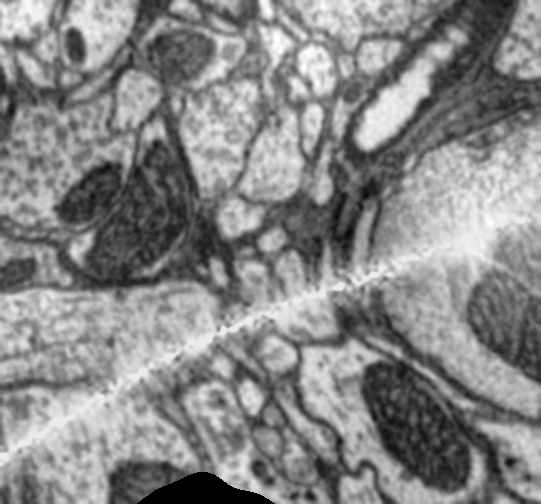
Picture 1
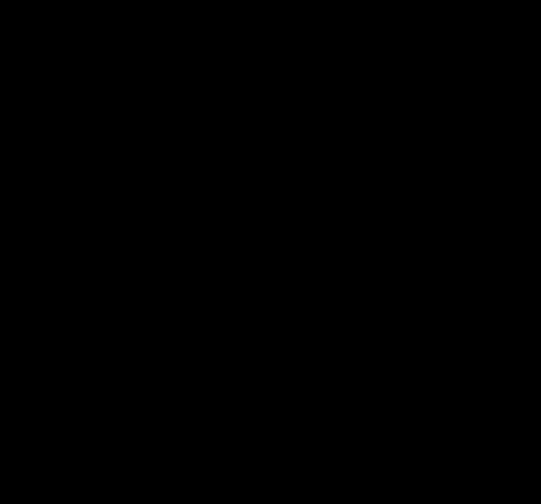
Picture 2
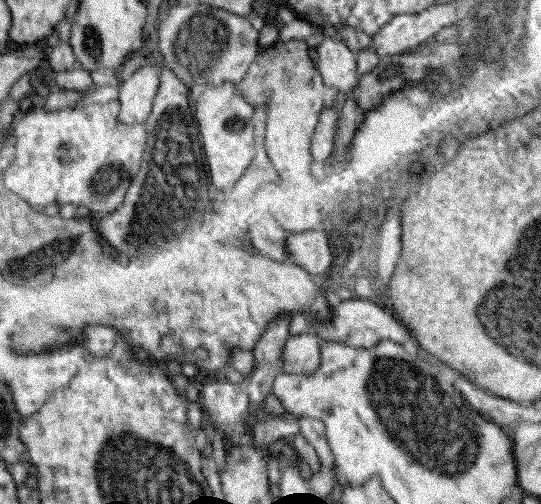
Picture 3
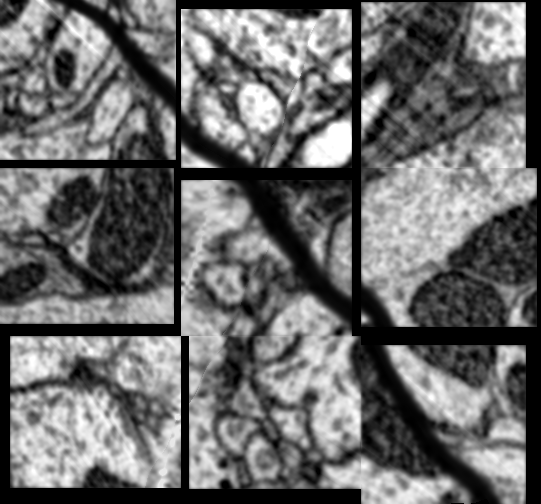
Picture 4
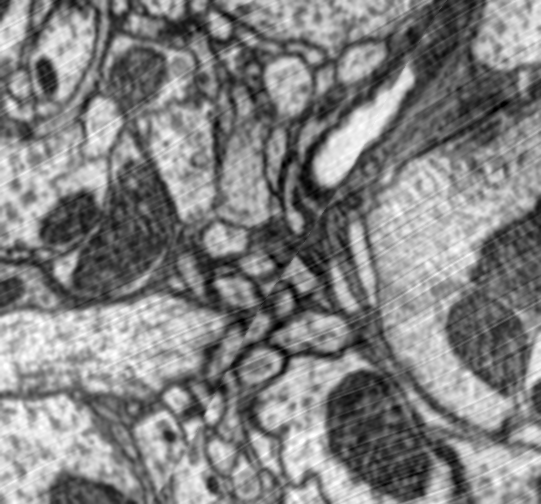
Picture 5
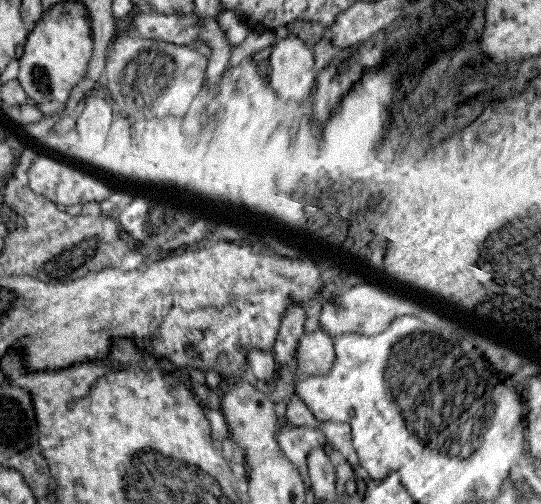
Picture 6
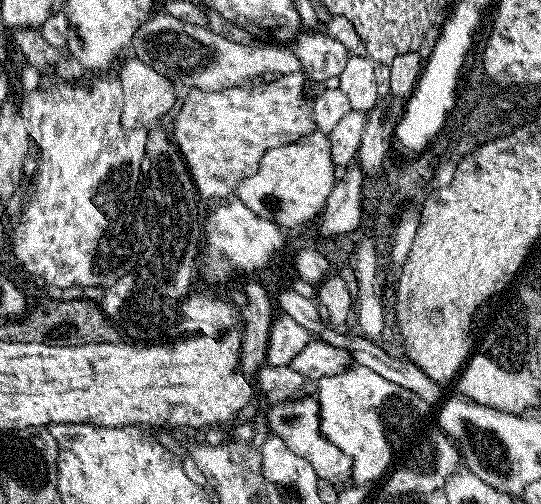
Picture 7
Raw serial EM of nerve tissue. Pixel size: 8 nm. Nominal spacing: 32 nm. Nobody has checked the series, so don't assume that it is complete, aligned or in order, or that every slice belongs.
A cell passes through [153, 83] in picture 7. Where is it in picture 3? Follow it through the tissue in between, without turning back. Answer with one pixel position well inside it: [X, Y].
[136, 97]

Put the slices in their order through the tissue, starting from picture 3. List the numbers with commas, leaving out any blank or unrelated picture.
3, 6, 4, 5, 1, 7

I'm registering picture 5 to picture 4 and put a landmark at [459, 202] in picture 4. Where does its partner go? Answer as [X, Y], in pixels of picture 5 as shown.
[460, 216]

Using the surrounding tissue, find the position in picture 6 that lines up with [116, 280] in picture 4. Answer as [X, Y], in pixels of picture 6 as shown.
[166, 247]

